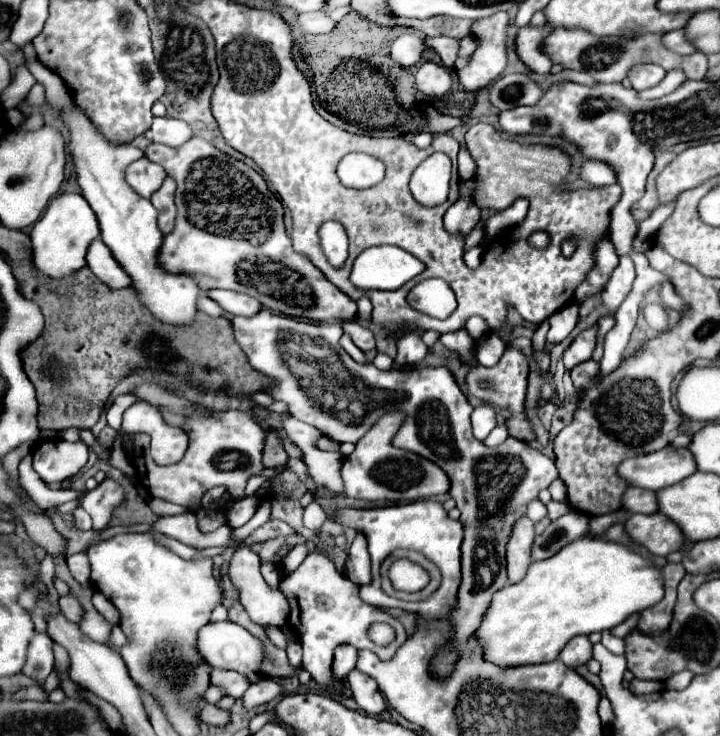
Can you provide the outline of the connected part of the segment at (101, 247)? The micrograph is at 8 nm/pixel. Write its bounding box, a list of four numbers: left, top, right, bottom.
[86,239,128,287]

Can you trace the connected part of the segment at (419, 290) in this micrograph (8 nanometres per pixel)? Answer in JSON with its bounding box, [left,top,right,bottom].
[408,279,454,315]

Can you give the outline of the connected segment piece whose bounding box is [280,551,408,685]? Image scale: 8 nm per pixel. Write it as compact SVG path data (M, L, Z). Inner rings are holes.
M310 553L306 561L294 571L288 573L280 581L280 591L288 599L290 613L288 613L288 625L296 631L298 641L302 645L304 657L302 657L302 667L312 675L312 679L320 685L330 685L336 683L332 677L330 665L332 665L332 655L338 645L348 643L357 647L358 650L370 649L383 661L390 660L396 653L398 647L406 641L406 631L402 623L392 617L388 611L382 611L374 605L364 603L358 597L358 585L346 579L344 573L340 573L334 567L334 561L324 555L324 553ZM372 621L382 621L390 623L396 629L396 639L388 647L378 647L368 639L368 625Z

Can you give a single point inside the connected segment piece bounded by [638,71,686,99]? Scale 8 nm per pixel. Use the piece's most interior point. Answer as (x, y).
(674, 78)

